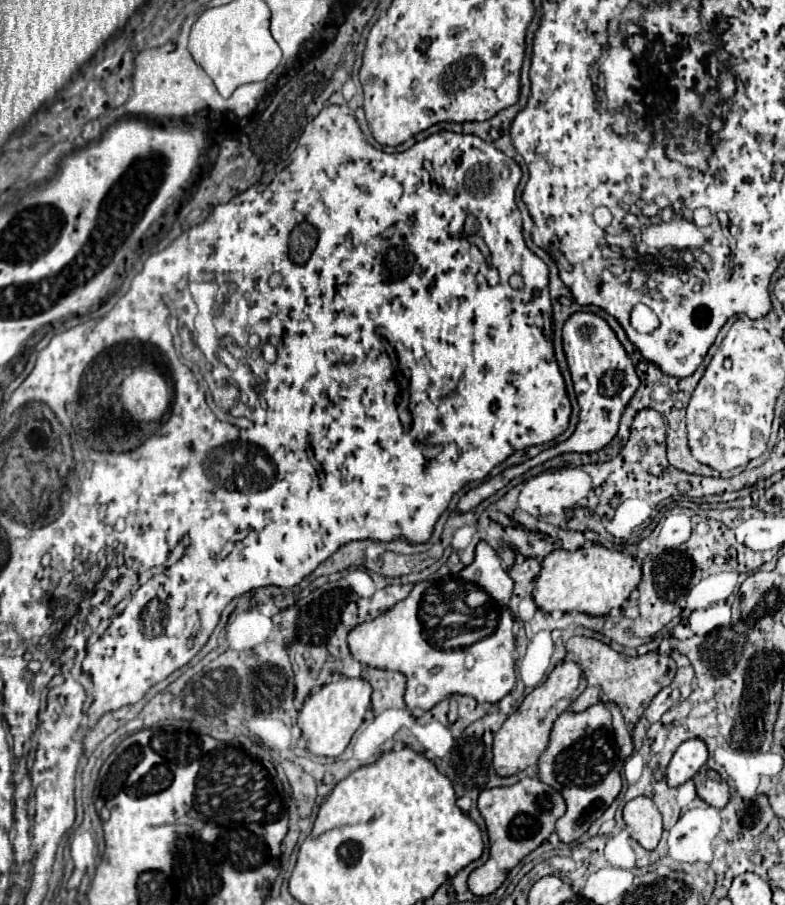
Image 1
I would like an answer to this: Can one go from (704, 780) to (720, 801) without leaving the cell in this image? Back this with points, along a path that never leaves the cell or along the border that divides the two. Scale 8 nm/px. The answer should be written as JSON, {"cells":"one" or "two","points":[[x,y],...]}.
{"cells":"one","points":[[706,792]]}

